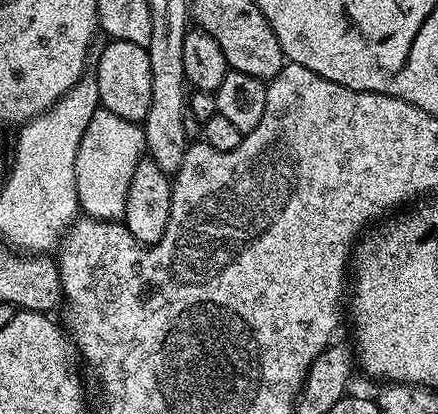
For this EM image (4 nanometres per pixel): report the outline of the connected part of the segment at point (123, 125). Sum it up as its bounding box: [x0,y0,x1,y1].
[75,109,145,221]

